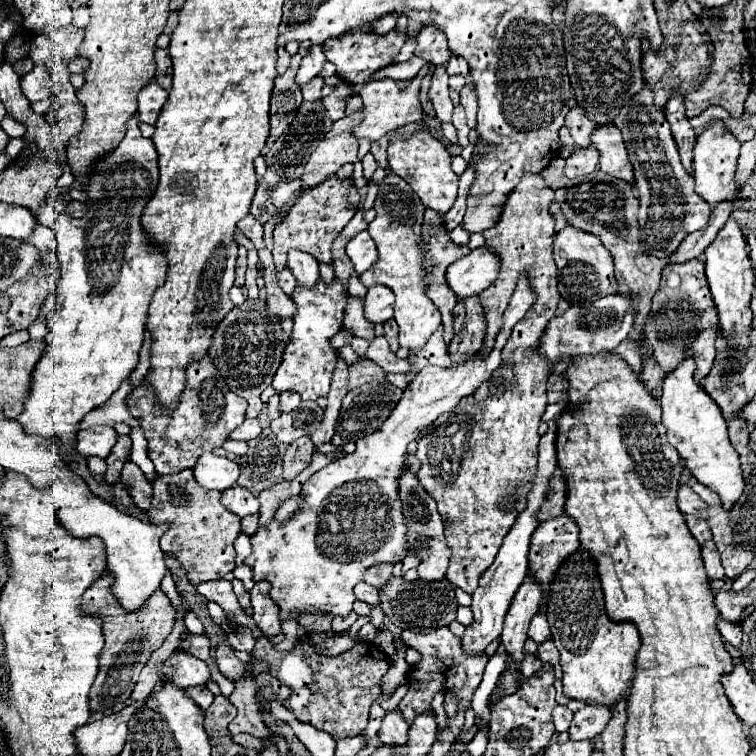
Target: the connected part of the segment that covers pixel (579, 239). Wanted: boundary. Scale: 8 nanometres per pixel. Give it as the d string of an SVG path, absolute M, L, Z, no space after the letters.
M565 225L561 231L555 233L553 243L553 259L557 265L557 279L559 279L559 293L569 303L585 305L593 303L599 297L617 293L617 283L613 277L613 257L609 251L599 243L599 239L587 231L577 231L573 225Z

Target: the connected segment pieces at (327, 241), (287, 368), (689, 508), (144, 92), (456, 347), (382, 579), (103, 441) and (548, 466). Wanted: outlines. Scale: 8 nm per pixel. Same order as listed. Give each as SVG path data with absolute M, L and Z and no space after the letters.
M331 175L327 183L319 183L317 187L309 187L301 191L297 197L297 203L293 203L289 215L275 227L273 231L273 259L277 271L283 271L287 267L287 251L289 249L299 249L305 253L315 255L317 261L331 265L331 243L339 235L339 231L351 221L357 209L349 205L349 189L355 187L355 181L349 179L339 179L337 175Z
M335 279L331 285L319 281L313 289L297 287L291 299L297 303L297 313L293 315L293 335L291 343L285 347L283 361L273 377L273 387L277 391L297 391L301 393L301 399L315 401L317 397L329 393L331 373L337 363L337 351L331 349L329 339L343 327L347 295L343 293L343 285Z
M681 485L681 489L679 489L679 509L687 515L695 515L697 519L707 521L707 517L709 517L705 503L689 485Z
M155 81L147 83L141 91L139 91L139 111L137 117L143 123L151 123L155 125L161 107L167 101L167 91L163 91Z
M471 295L469 299L463 299L463 303L465 303L465 309L467 309L463 329L459 333L455 333L455 337L449 343L449 353L451 353L453 363L459 363L467 355L481 349L483 337L485 337L485 331L487 331L485 309L481 307L479 297Z
M381 563L381 565L377 565L377 567L369 567L369 569L365 571L363 579L365 579L369 585L381 589L381 585L385 585L385 583L389 581L391 571L393 571L393 565L389 565L389 563Z
M95 425L89 429L81 429L77 433L77 445L75 449L83 455L83 457L107 457L113 449L113 445L117 443L117 433L113 427L109 425Z
M555 417L553 421L549 421L549 431L541 437L539 441L539 463L537 463L537 475L533 479L533 485L531 485L531 491L527 495L527 505L525 505L525 511L521 511L521 515L517 515L513 527L509 529L509 533L505 535L503 539L503 545L493 561L493 565L481 575L479 579L479 587L475 589L473 593L473 603L471 603L471 611L473 611L473 617L475 621L467 627L465 635L461 637L463 641L463 647L465 651L469 653L481 653L485 651L485 647L497 639L501 635L501 629L503 629L503 619L505 619L505 613L509 609L509 603L517 591L517 587L523 583L523 579L527 577L529 573L529 539L533 535L533 531L537 529L537 511L541 509L541 503L545 503L545 495L549 491L549 481L551 481L551 475L553 471L559 467L557 465L557 451L555 451L555 439L557 439L557 419Z

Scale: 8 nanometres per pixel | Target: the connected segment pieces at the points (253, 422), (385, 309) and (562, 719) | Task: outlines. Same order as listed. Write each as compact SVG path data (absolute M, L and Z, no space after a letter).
M255 417L255 419L245 419L229 437L237 441L251 441L259 435L261 435L261 421Z
M373 285L365 297L365 319L371 323L385 323L393 317L395 295L385 285Z
M557 705L552 711L553 723L558 733L568 731L573 718L571 712L565 705Z

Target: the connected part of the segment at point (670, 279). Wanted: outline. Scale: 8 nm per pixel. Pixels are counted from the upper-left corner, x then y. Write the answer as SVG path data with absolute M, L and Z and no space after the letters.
M689 259L685 263L667 263L661 273L661 285L653 297L651 313L645 323L645 351L659 361L665 373L673 371L685 357L693 357L697 363L695 379L699 381L711 371L713 359L717 355L717 329L719 317L707 285L703 261Z

